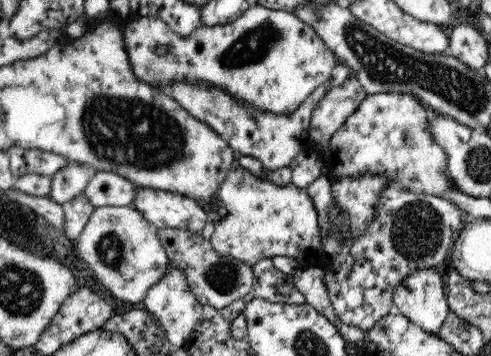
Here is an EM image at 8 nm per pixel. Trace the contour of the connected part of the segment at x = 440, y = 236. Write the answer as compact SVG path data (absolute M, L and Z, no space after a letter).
M390 184L375 210L374 220L368 228L351 243L342 244L341 252L334 261L324 262L324 282L336 314L346 326L354 325L363 331L372 328L384 314L394 311L395 288L417 270L437 268L448 258L448 252L455 245L459 232L465 223L462 209L444 198L428 193L414 193L397 184Z

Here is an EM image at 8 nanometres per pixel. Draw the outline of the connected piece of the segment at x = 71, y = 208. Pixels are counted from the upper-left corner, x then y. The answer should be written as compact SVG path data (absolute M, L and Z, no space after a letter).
M84 193L61 205L64 212L63 236L66 236L72 244L76 244L76 240L96 207L88 203L88 197Z

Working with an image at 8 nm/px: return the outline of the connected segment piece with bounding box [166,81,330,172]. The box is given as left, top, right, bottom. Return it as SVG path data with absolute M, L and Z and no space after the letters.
M330 82L321 84L295 110L284 115L254 111L236 101L226 91L206 85L190 85L190 83L174 83L168 86L166 93L177 100L194 118L200 119L215 130L234 150L244 156L252 156L261 161L266 172L288 167L295 156L311 147L309 136L311 116L320 99L330 90Z

